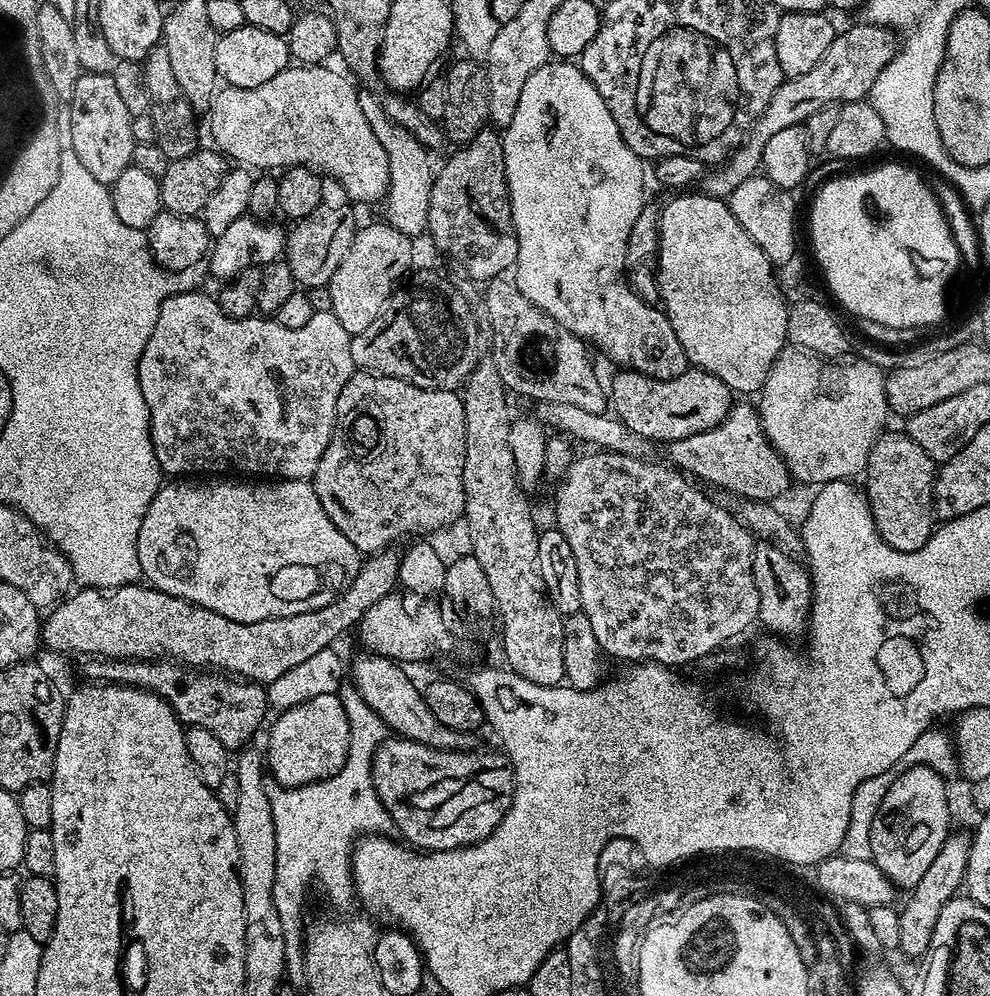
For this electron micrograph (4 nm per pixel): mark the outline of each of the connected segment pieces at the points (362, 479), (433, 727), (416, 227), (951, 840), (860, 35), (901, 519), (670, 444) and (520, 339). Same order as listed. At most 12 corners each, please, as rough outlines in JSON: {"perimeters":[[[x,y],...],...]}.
{"perimeters":[[[353,371],[310,483],[356,551],[464,515],[461,393]],[[395,660],[350,664],[361,701],[397,737],[473,751],[473,733],[442,726]],[[358,106],[390,158],[387,223],[416,238],[428,227],[425,145],[386,114]],[[969,833],[946,838],[899,909],[901,953],[927,957],[942,906],[961,891]],[[859,23],[814,70],[785,79],[726,162],[703,177],[726,198],[762,168],[770,134],[865,99],[898,36]],[[903,431],[874,442],[866,495],[878,534],[932,537],[937,461]],[[733,403],[718,426],[667,441],[701,485],[771,502],[790,487],[759,411]],[[511,279],[487,281],[509,393],[603,413],[585,341]]]}

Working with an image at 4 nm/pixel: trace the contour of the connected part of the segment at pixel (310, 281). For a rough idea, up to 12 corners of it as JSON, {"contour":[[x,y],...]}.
{"contour":[[325,202],[286,232],[282,259],[304,290],[328,285],[355,214]]}

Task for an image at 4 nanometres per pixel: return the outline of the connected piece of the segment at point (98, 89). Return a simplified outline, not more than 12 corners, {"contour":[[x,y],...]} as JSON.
{"contour":[[110,78],[74,84],[69,145],[98,182],[131,167],[132,115]]}

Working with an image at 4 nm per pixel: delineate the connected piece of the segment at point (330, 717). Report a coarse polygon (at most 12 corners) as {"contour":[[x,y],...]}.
{"contour":[[345,701],[281,711],[266,768],[283,788],[330,778],[350,746]]}

